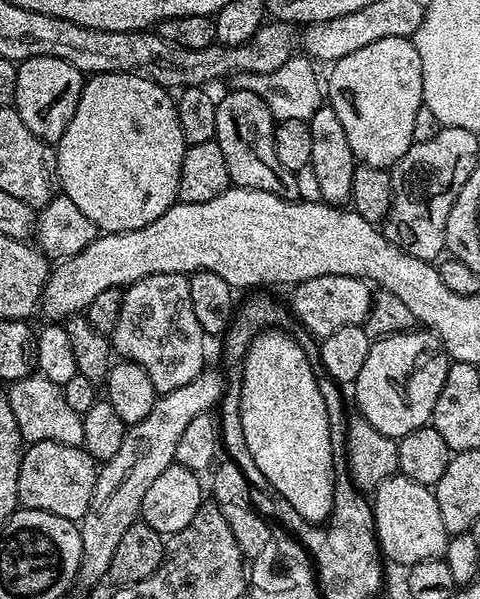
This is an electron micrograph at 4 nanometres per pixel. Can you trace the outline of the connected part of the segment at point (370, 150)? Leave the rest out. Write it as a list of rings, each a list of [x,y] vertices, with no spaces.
[[[382,38],[382,42],[370,42],[370,46],[354,50],[354,54],[346,54],[346,58],[335,61],[331,68],[328,80],[326,76],[326,100],[346,130],[350,150],[361,165],[391,169],[414,143],[414,118],[424,103],[422,58],[418,58],[415,43],[409,38]]]

